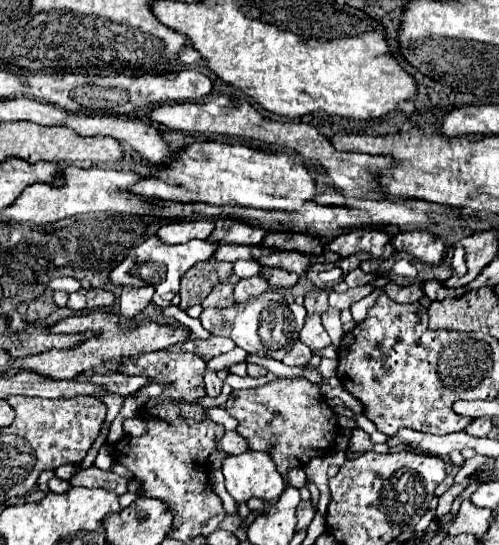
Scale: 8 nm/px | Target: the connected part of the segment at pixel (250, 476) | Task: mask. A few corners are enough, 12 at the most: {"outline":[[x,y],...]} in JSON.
{"outline":[[261,451],[229,455],[221,469],[235,503],[273,501],[285,481]]}

